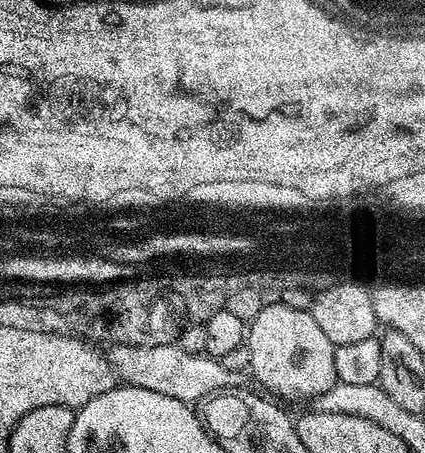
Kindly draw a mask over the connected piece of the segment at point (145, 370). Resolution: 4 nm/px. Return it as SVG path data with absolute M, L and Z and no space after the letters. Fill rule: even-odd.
M178 343L161 346L111 344L109 350L111 364L124 385L153 390L165 394L165 398L177 398L183 404L194 405L232 387L233 373L225 370L222 359L201 352L189 354L189 350L181 350Z

